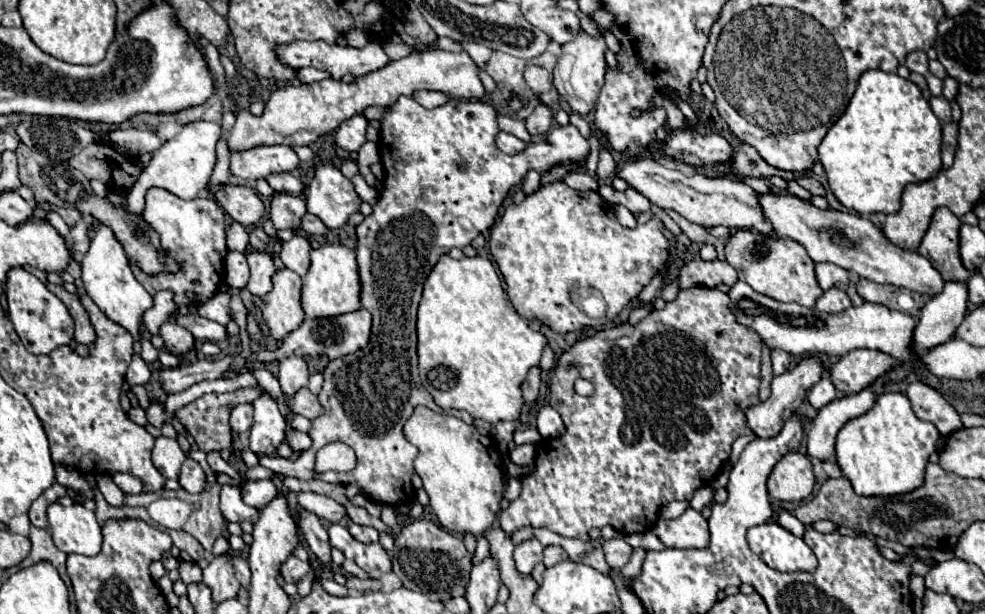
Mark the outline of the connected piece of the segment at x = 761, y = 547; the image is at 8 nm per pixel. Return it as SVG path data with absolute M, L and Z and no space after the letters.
M774 521L752 527L748 545L768 567L778 571L814 571L818 565L812 549Z

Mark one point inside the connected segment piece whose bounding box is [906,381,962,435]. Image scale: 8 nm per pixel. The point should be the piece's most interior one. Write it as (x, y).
(928, 404)

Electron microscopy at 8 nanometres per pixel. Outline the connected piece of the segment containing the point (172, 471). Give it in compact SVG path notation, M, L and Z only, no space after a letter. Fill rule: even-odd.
M158 437L152 449L152 463L166 479L178 479L178 471L182 461L186 459L176 439Z

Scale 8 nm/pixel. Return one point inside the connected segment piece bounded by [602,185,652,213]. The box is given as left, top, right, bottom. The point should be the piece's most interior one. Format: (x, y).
(632, 200)

